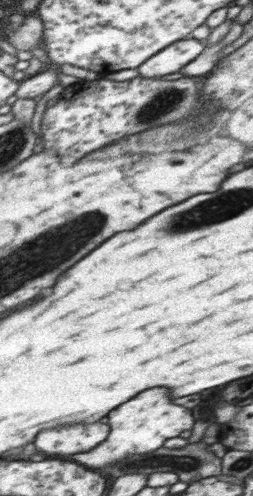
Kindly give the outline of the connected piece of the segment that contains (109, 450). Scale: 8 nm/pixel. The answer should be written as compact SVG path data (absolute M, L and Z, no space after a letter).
M165 388L141 392L141 396L135 396L108 414L107 423L111 426L111 436L104 441L105 444L99 444L99 448L93 448L93 452L73 456L73 460L79 464L83 462L87 468L93 468L93 470L105 468L105 466L117 464L133 454L151 454L151 452L163 448L166 440L181 436L185 430L193 430L195 418L193 418L192 410L173 404L173 399L171 394L167 394Z

